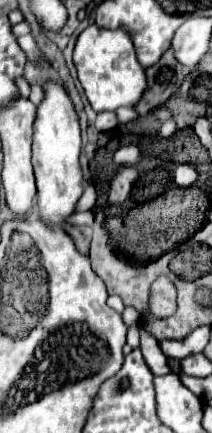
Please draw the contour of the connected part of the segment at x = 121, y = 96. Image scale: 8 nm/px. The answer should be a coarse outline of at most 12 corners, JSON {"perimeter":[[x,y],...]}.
{"perimeter":[[87,27],[73,63],[97,113],[139,117],[145,69],[129,33]]}

